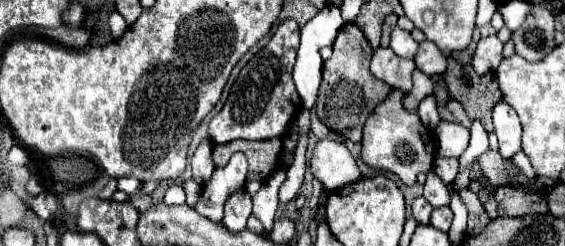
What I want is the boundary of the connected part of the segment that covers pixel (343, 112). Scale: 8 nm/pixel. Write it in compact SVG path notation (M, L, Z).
M344 24L338 32L338 38L334 40L332 58L324 62L320 94L316 100L316 114L332 132L346 136L352 142L362 140L362 128L366 118L390 94L390 86L382 84L382 80L376 80L370 74L368 70L370 58L372 46L364 38L362 30L356 24Z

